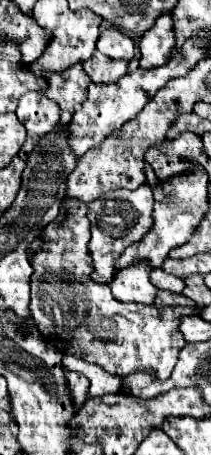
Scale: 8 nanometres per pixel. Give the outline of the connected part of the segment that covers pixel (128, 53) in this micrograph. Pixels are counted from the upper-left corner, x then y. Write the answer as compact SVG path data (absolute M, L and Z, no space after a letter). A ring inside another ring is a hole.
M106 29L100 33L98 51L112 59L132 59L134 57L134 41L120 33L118 29Z

